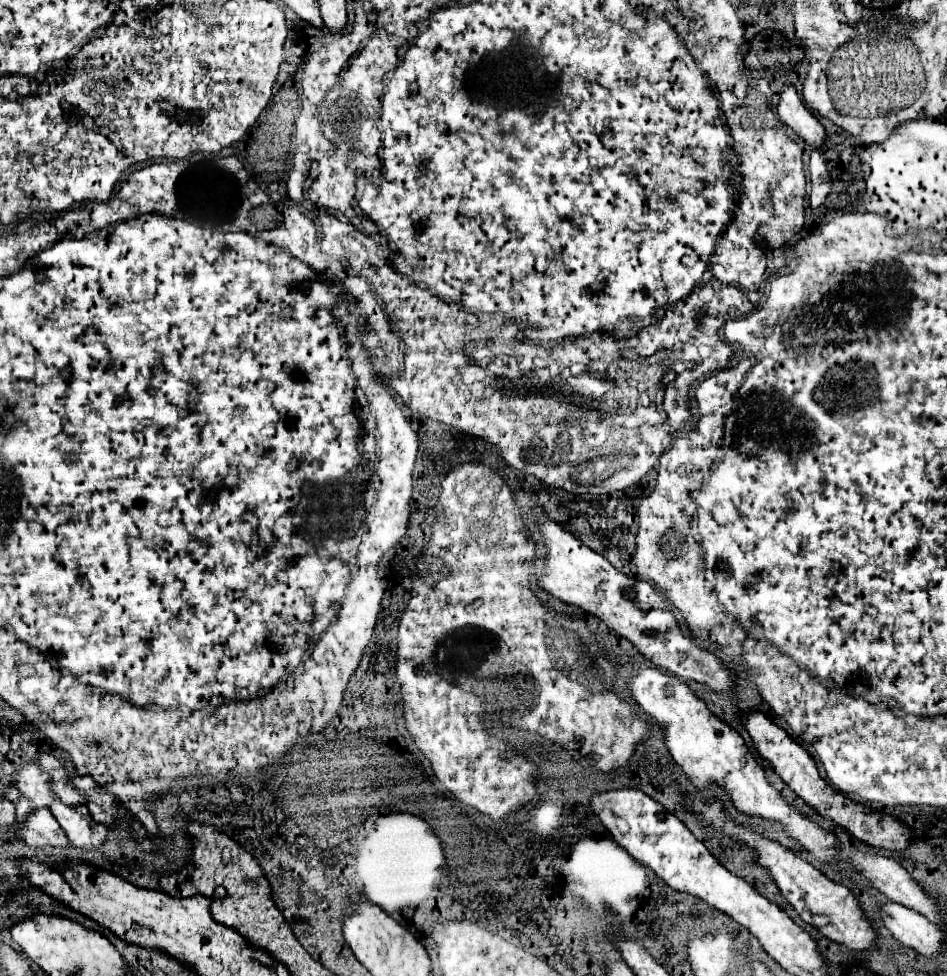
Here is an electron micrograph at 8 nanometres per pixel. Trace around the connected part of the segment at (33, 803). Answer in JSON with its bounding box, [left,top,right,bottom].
[14,763,56,823]

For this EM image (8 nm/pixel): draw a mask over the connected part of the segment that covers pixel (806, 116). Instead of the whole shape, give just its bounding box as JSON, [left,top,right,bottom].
[778,85,826,151]

